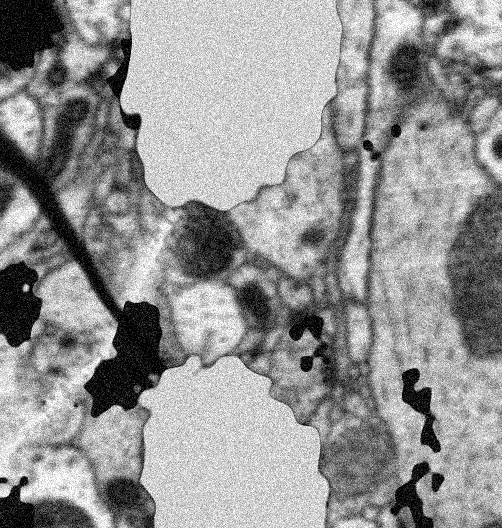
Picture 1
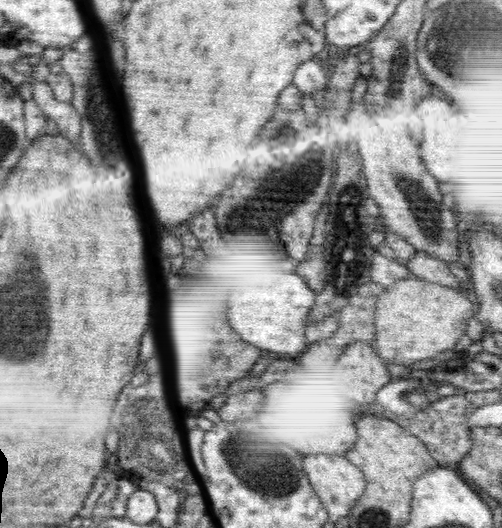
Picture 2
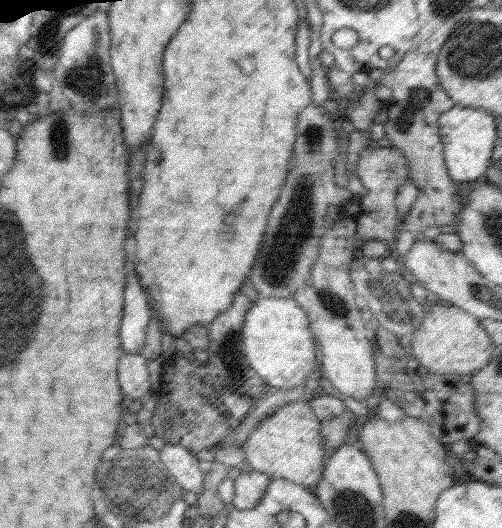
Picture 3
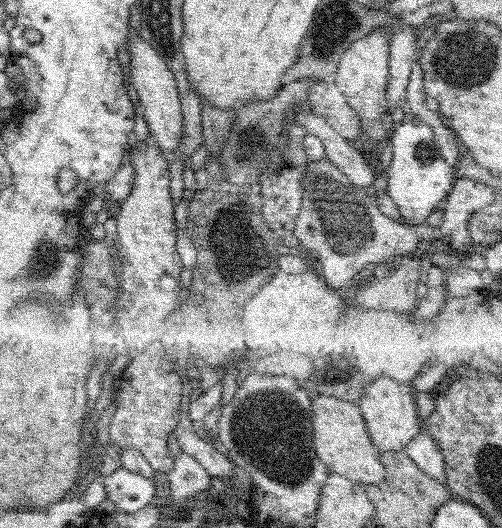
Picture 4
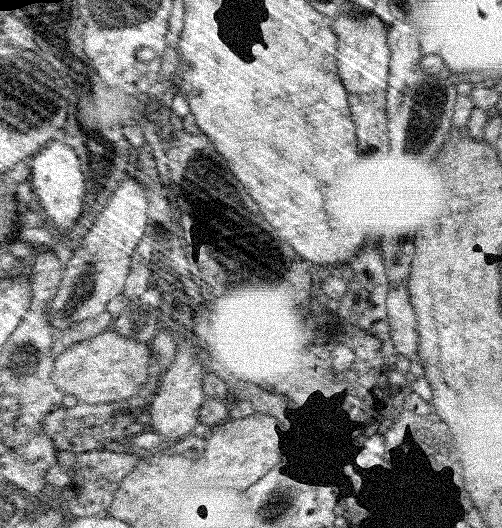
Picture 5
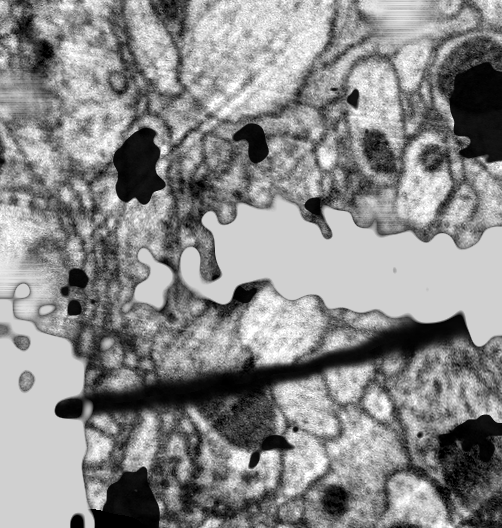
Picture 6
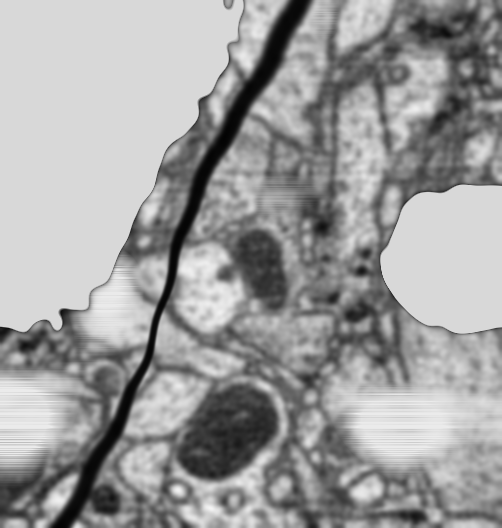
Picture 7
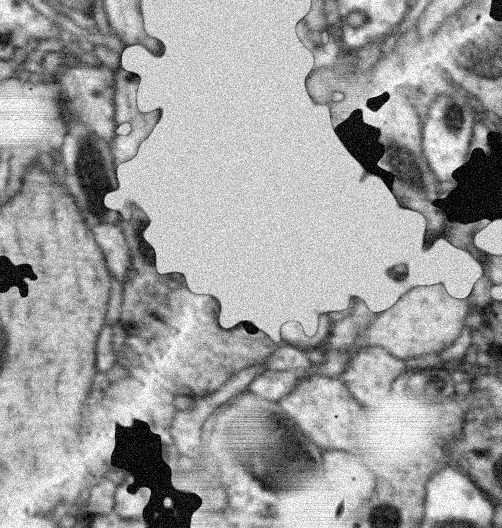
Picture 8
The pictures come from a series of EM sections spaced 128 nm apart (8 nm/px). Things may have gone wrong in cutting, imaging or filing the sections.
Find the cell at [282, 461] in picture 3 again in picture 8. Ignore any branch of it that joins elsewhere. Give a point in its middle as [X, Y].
[327, 413]

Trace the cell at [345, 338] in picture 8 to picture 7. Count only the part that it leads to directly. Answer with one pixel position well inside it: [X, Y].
[151, 273]

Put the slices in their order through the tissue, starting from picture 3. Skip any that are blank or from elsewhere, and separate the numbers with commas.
3, 1, 5, 2, 8, 7, 6, 4

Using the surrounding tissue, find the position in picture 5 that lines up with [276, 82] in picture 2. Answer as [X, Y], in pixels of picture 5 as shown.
[206, 120]

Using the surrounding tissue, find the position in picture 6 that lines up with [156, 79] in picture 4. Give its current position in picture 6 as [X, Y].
[164, 70]

